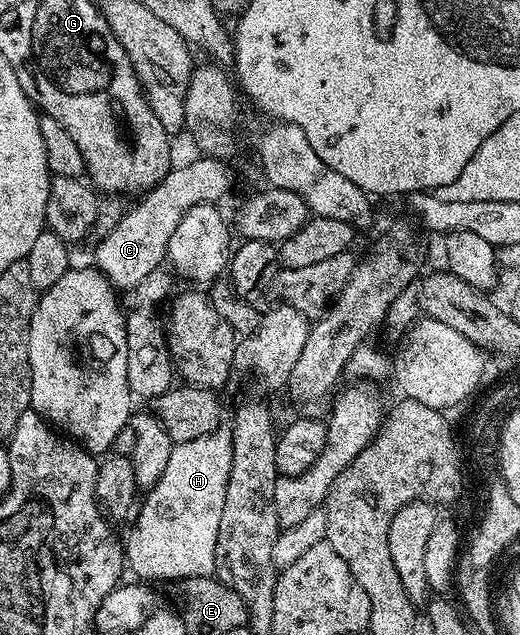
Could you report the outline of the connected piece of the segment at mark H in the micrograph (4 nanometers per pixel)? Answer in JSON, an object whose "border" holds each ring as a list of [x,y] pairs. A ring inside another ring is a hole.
{"border":[[[226,426],[204,438],[174,445],[164,474],[145,493],[146,501],[144,496],[132,520],[134,529],[124,540],[129,571],[134,571],[139,581],[185,582],[190,576],[214,576],[216,534],[220,534],[220,513],[224,510],[233,453],[234,437]]]}

